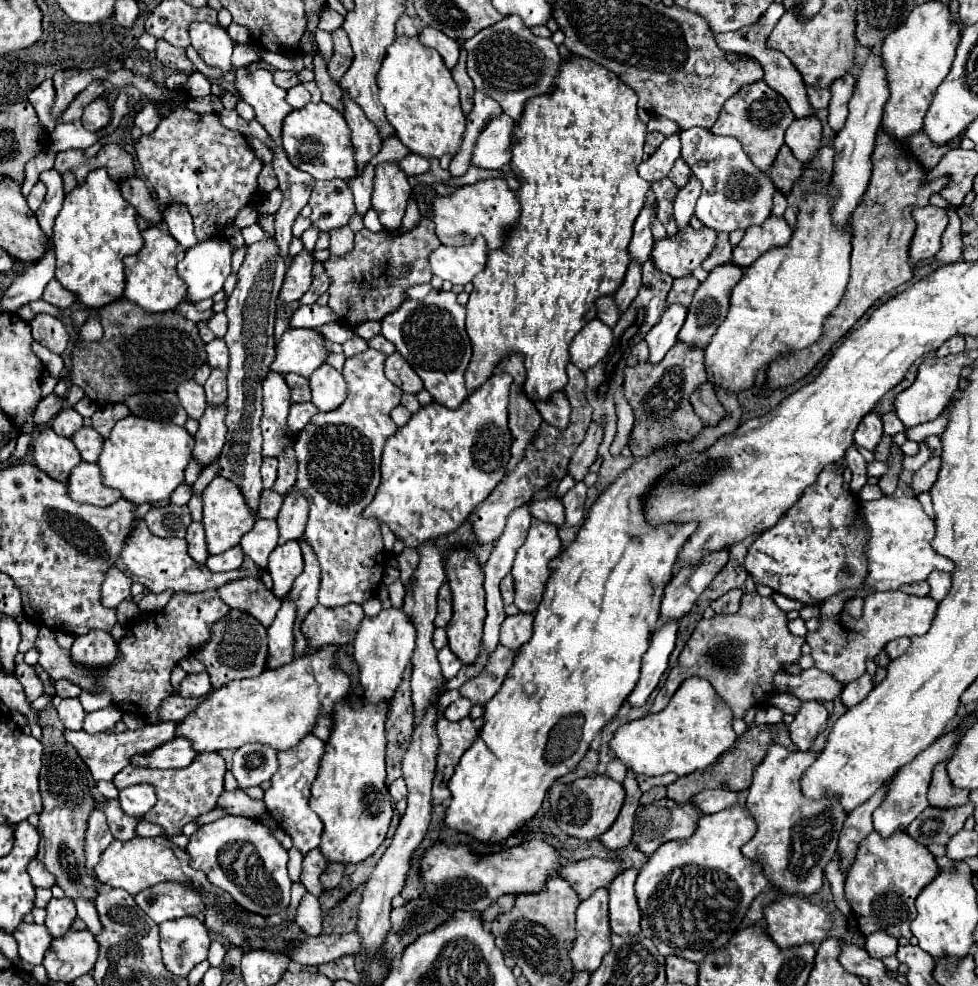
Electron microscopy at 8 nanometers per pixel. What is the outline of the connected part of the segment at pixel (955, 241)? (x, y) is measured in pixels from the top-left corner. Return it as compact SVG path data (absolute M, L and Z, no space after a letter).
M946 207L948 213L948 227L942 235L942 251L938 251L936 259L944 263L956 263L962 259L962 233L960 233L960 217L956 215L956 207Z

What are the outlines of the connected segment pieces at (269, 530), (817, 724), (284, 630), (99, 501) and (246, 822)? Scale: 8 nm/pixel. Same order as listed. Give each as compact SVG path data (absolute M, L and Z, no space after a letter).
M258 519L252 531L248 531L240 541L244 555L248 555L262 569L268 567L268 555L276 545L278 545L278 527L276 521L272 519Z
M806 701L790 723L790 739L800 751L810 751L816 737L828 727L828 711L818 701Z
M284 597L282 607L268 627L268 659L266 667L282 667L294 661L294 621L296 621L296 605L292 599Z
M82 461L80 465L76 465L66 485L72 499L98 507L108 507L122 497L120 491L104 487L104 481L100 479L100 467L96 467L96 463Z
M222 817L200 827L200 831L204 829L208 837L194 833L186 847L194 869L202 869L210 883L228 891L238 905L252 913L268 917L290 905L292 881L286 871L288 851L264 823L248 817Z

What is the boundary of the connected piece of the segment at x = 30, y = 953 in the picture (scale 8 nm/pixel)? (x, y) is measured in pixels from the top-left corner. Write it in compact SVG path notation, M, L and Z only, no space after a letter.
M20 923L12 935L18 941L20 959L30 965L42 965L44 953L48 951L50 941L52 941L52 935L48 933L48 929L36 923L32 925Z

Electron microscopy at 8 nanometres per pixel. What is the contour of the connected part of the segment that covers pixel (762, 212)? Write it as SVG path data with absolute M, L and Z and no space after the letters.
M704 127L683 130L680 139L682 159L702 183L702 195L696 203L696 217L706 227L732 233L736 229L762 225L770 217L776 185L772 185L772 179L768 179L766 173L760 173L760 169L756 169L738 139L712 135L712 131Z

